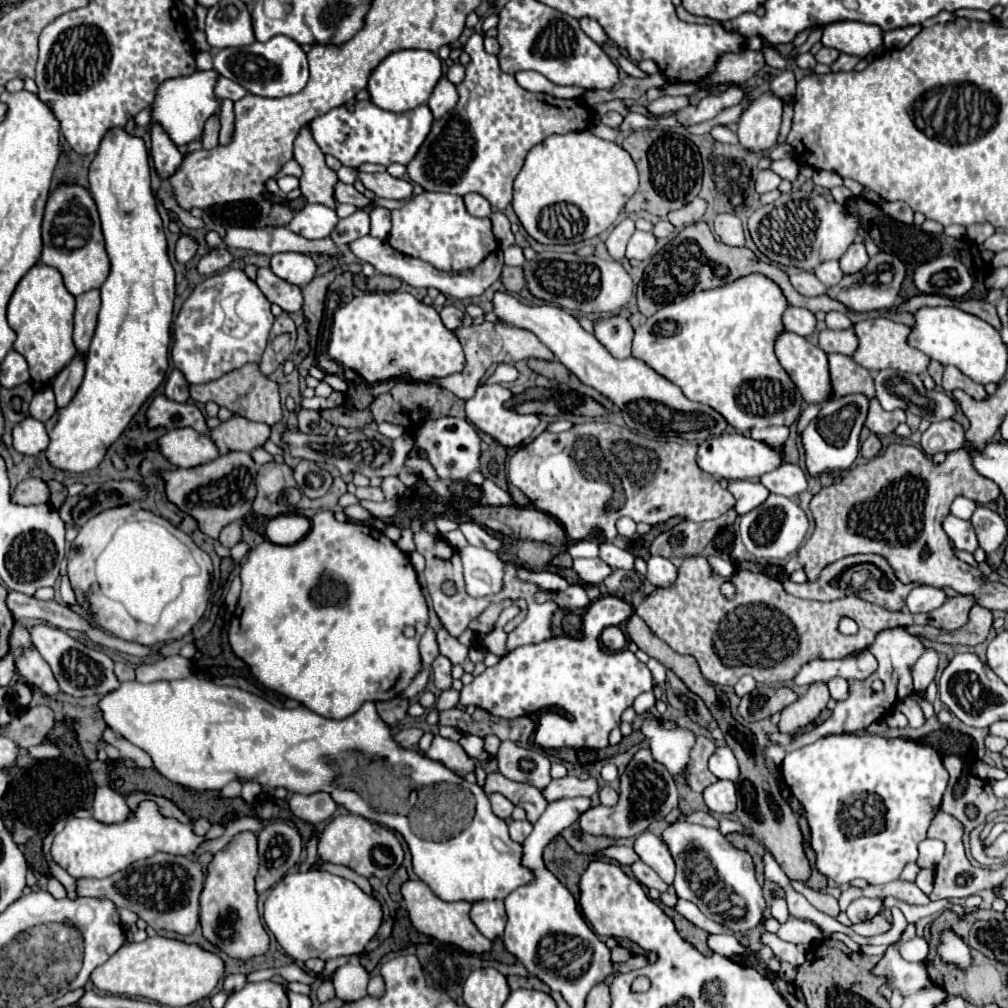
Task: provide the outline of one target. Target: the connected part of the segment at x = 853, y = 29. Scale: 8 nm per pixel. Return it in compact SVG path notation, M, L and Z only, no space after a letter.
M843 21L825 27L821 43L833 47L841 53L867 57L883 47L883 29L879 25L869 25L861 21Z

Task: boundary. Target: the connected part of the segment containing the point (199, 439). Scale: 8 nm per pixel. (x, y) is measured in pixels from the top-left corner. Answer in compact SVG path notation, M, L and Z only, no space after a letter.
M191 427L171 429L159 439L159 449L175 467L197 467L217 457L215 443L209 435L201 435Z

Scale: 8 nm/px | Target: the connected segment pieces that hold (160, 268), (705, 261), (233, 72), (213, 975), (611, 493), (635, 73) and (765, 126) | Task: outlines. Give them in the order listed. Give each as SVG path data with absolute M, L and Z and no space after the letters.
M113 127L111 131L107 131L89 167L89 191L99 209L107 255L111 259L111 273L101 285L99 323L87 353L85 379L77 389L71 405L67 405L67 409L59 409L45 423L51 439L47 447L47 457L51 465L75 473L91 471L103 461L103 455L109 445L125 431L133 415L163 383L169 367L167 355L171 343L171 321L175 301L175 273L167 257L167 239L151 189L151 165L145 141L127 133L121 127Z
M703 221L687 225L675 239L671 239L661 251L657 251L653 255L651 263L645 269L645 275L643 275L641 283L637 285L637 293L635 293L637 295L637 305L639 305L639 311L645 317L651 317L663 305L667 305L671 301L679 301L691 291L703 291L703 289L713 289L713 287L719 287L719 285L727 285L727 283L735 281L735 279L739 279L747 273L763 273L763 275L771 277L783 289L785 297L789 299L789 305L809 309L811 313L817 313L817 311L849 313L851 311L841 301L831 299L827 295L823 295L823 297L803 297L803 295L799 295L793 289L793 285L789 281L789 275L783 269L759 261L757 255L747 247L729 247L729 245L717 241L713 237L711 229L707 227L707 223L703 223Z
M277 35L265 43L255 41L251 45L243 47L227 47L221 49L213 57L213 69L239 83L247 93L261 95L261 97L285 97L291 93L299 93L309 79L309 67L307 67L307 55L301 49L299 43L285 35Z
M147 937L141 943L125 943L107 963L99 965L91 973L91 983L105 993L125 995L125 997L143 997L159 1005L169 1007L187 1007L205 999L219 979L225 975L223 961L209 951L203 951L197 945L185 945L175 939L165 937Z
M581 423L569 431L543 431L535 441L523 445L509 459L509 479L519 487L527 499L543 513L553 515L565 529L571 541L585 539L591 531L601 531L607 541L617 537L615 523L619 517L631 517L635 523L659 525L671 517L685 517L691 521L707 521L723 515L735 505L735 497L723 489L711 475L697 465L695 443L661 443L645 439L625 427L613 423Z
M622 55L618 58L617 62L623 71L630 76L636 78L645 78L647 76L647 74L643 73L643 71L641 71L634 62Z
M763 93L743 113L737 129L739 143L747 153L771 149L777 143L783 103L771 93Z

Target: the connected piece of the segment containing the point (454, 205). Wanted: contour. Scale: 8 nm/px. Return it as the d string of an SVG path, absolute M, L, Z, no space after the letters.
M425 191L407 201L403 207L393 209L391 221L393 227L389 231L387 243L393 249L403 255L427 261L445 273L475 269L487 255L499 249L499 243L491 231L491 221L469 215L459 195Z

